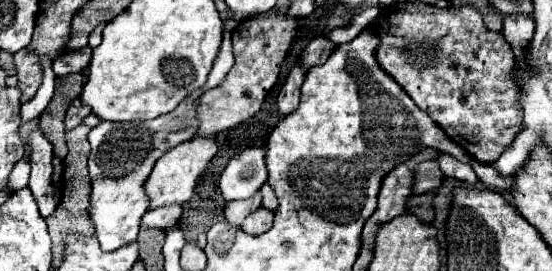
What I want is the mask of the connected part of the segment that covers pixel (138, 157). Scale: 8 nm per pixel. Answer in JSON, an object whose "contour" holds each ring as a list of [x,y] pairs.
{"contour":[[[225,30],[223,44],[219,50],[219,56],[213,64],[211,76],[199,92],[193,92],[175,108],[175,112],[169,112],[167,116],[159,116],[155,120],[147,120],[143,124],[115,124],[115,122],[101,122],[88,134],[91,151],[88,159],[88,171],[91,177],[91,200],[89,200],[89,214],[91,222],[95,224],[95,236],[103,248],[103,252],[117,250],[125,244],[131,244],[137,240],[139,222],[141,216],[149,210],[149,200],[143,192],[143,184],[153,170],[155,162],[171,148],[175,148],[181,142],[187,142],[195,136],[197,120],[195,120],[195,106],[197,98],[215,86],[219,86],[227,72],[233,66],[233,52],[231,52],[231,34]]]}

